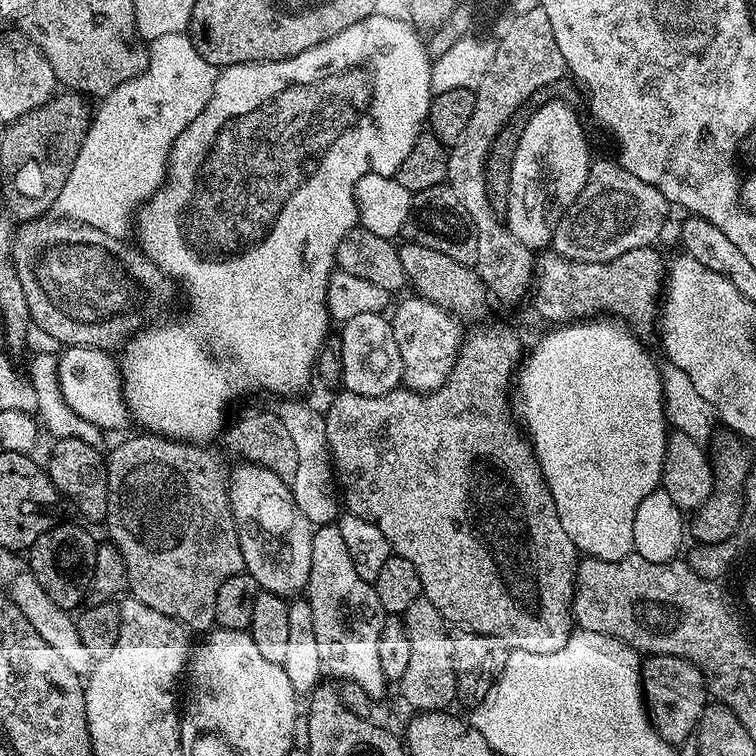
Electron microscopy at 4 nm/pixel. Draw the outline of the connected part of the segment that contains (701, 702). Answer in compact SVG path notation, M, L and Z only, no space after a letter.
M648 656L642 664L642 683L644 686L644 702L648 710L652 727L667 744L679 746L686 737L693 735L700 716L704 713L706 703L706 685L704 675L689 660L677 656Z

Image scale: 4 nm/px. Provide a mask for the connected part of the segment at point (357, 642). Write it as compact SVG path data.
M335 523L324 524L313 531L306 599L314 614L314 638L318 638L318 654L322 658L323 671L333 672L340 676L341 681L356 682L370 697L379 698L384 692L386 681L378 662L378 634L382 634L382 622L386 613L378 602L375 587L369 581L358 578L350 550L346 550L346 541L342 539L342 530Z

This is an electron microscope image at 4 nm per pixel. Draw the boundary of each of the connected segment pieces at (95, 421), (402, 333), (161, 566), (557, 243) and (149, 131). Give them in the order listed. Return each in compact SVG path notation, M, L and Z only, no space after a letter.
M65 347L59 353L60 393L64 401L86 422L105 433L116 432L130 424L128 404L124 401L124 386L120 379L120 365L115 355L103 352L101 348Z
M415 294L409 296L409 300L404 300L396 309L391 309L390 323L398 354L402 358L403 387L412 392L427 394L444 385L450 370L454 370L454 362L458 358L466 332L465 329L460 329L461 321L453 313L434 302L421 300Z
M139 435L122 441L112 453L109 451L106 456L108 466L108 509L104 515L103 523L108 524L107 539L120 552L122 562L126 566L128 588L135 599L140 600L146 606L150 606L150 610L158 610L158 614L166 614L170 618L174 618L193 633L207 633L216 624L214 598L218 598L218 586L222 586L222 582L226 582L226 578L245 571L242 546L240 545L238 530L232 517L232 507L228 497L229 473L226 468L224 472L224 464L220 461L219 454L211 452L211 447L203 444L189 444L187 440L171 440L169 436Z
M593 159L588 166L586 186L552 230L551 251L567 260L578 262L610 262L626 250L638 250L655 245L670 205L654 186L630 174L615 159Z
M187 33L164 34L151 41L143 79L115 87L108 96L103 97L97 112L95 109L86 138L78 150L78 158L74 158L74 166L56 199L55 211L65 221L80 226L84 221L92 220L92 216L108 216L108 224L100 224L98 230L108 228L106 234L110 234L110 238L120 239L116 235L116 224L112 224L112 220L116 220L116 176L166 176L172 143L205 108L206 102L212 97L217 75L218 70L198 54Z

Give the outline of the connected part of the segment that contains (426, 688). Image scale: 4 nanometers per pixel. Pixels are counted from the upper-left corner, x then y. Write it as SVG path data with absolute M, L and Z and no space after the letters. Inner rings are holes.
M418 599L402 613L406 634L410 638L410 662L406 674L398 681L398 688L404 695L403 703L409 709L421 712L443 712L457 703L454 666L450 666L449 625L444 616L438 614L434 605L426 599Z

